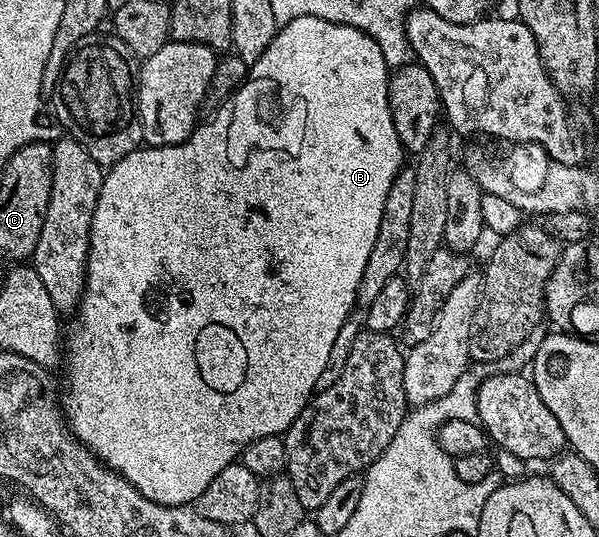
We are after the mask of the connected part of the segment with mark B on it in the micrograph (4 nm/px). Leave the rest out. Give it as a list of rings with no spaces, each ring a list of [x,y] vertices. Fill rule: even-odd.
[[[303,16],[294,18],[294,22],[283,25],[277,31],[276,36],[270,42],[266,54],[258,58],[258,62],[250,65],[251,78],[244,81],[237,88],[235,94],[221,104],[215,116],[205,119],[197,126],[187,140],[181,144],[171,144],[154,148],[141,146],[134,149],[126,158],[122,158],[117,164],[111,165],[105,171],[102,190],[98,194],[98,206],[94,206],[94,218],[90,222],[90,246],[88,247],[88,265],[84,275],[84,294],[80,297],[79,305],[74,313],[72,325],[66,328],[66,364],[68,360],[68,389],[62,392],[62,407],[68,422],[68,428],[76,435],[76,439],[92,451],[106,468],[111,468],[120,476],[130,482],[150,502],[158,502],[166,506],[188,506],[214,482],[222,470],[226,470],[228,464],[237,463],[238,457],[243,453],[244,447],[258,438],[267,436],[280,436],[288,431],[288,428],[298,418],[300,411],[308,405],[316,392],[318,378],[322,378],[322,369],[330,358],[330,346],[334,346],[334,338],[338,338],[338,330],[342,330],[342,322],[346,322],[348,316],[353,315],[357,307],[356,291],[358,282],[362,282],[362,270],[366,270],[366,261],[370,259],[370,250],[374,246],[374,238],[378,238],[378,226],[382,226],[382,206],[386,206],[386,194],[390,194],[392,178],[396,176],[402,167],[400,155],[402,149],[400,139],[394,130],[394,118],[390,114],[390,102],[388,101],[388,78],[390,69],[386,58],[382,58],[382,50],[378,50],[378,42],[367,36],[362,30],[345,24],[326,22],[322,18]]]

